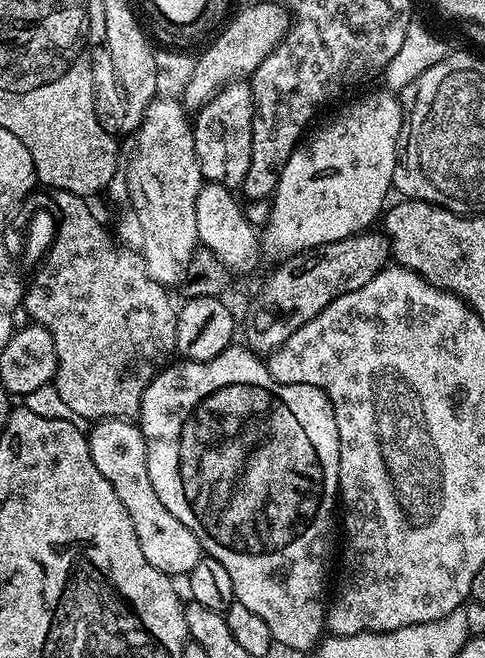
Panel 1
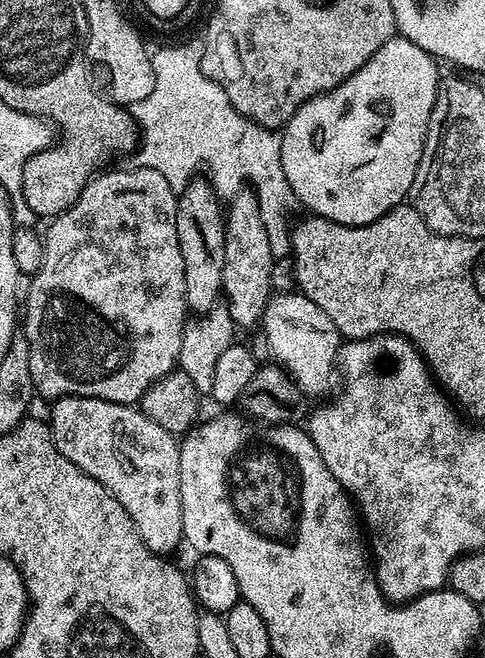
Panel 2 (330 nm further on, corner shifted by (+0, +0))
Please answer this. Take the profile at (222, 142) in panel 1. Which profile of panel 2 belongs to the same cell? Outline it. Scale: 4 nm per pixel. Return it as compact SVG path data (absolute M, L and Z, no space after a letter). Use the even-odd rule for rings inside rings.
M241 190L231 197L226 208L226 223L224 226L224 241L226 242L226 258L222 270L223 299L232 323L237 329L252 328L261 323L264 318L264 308L272 288L272 263L274 257L270 250L270 238L266 234L266 226L262 222L260 207L256 201L256 193L251 190Z

